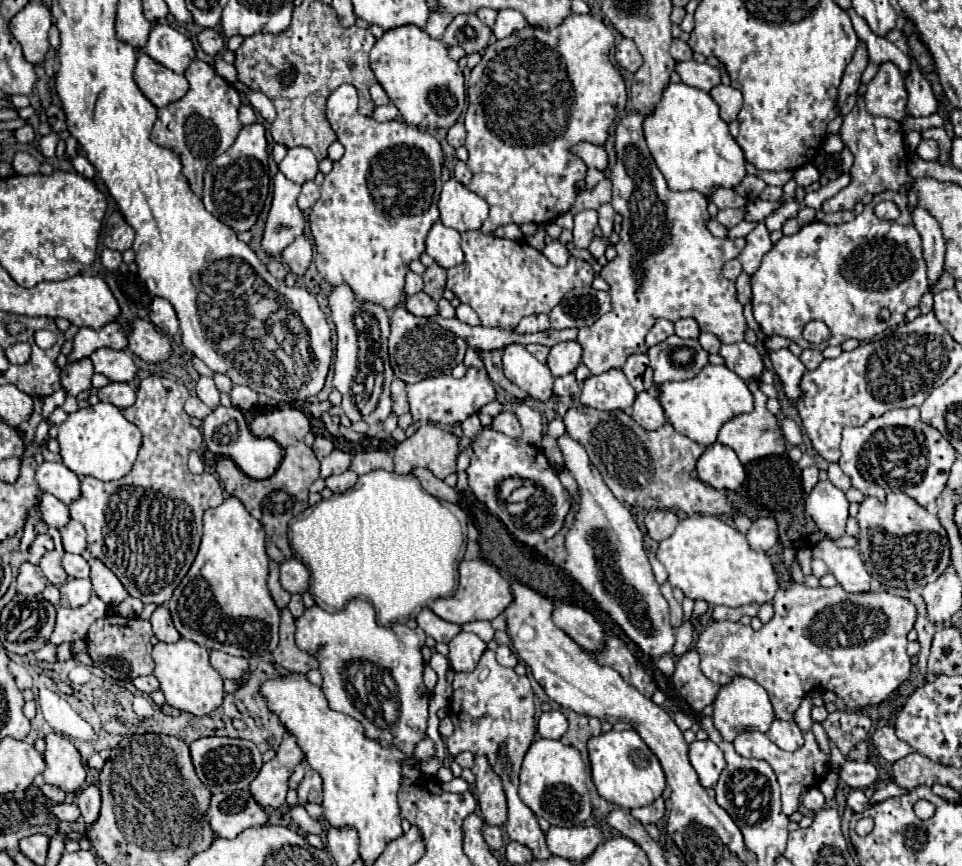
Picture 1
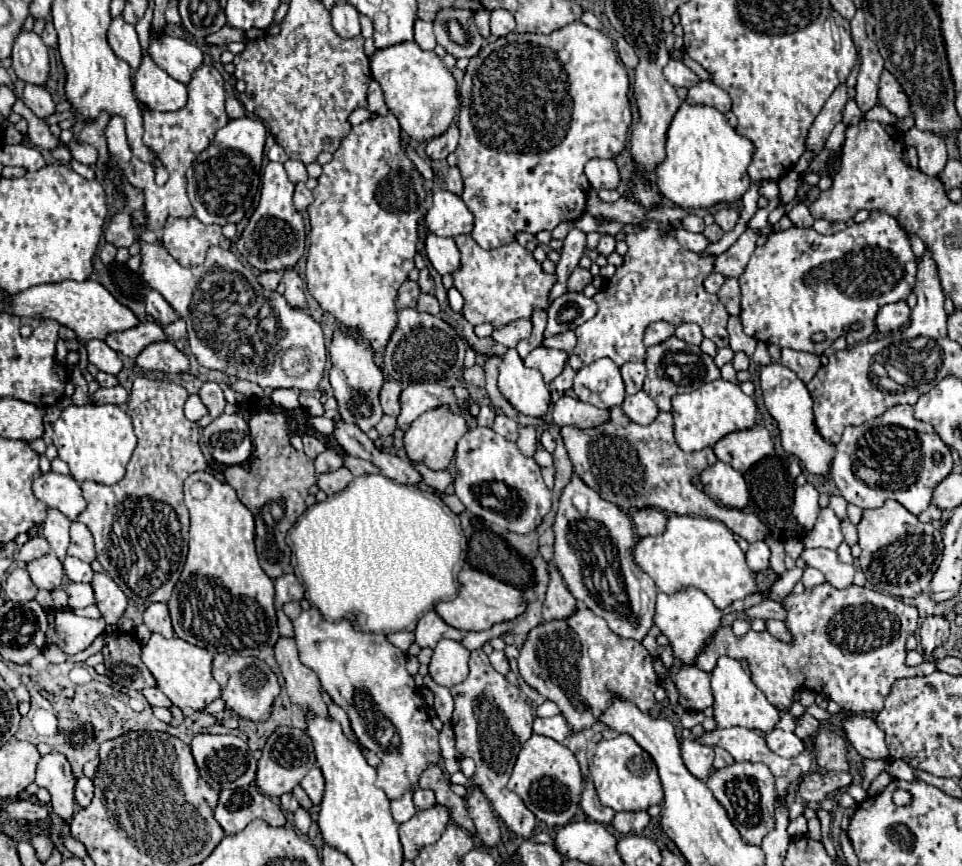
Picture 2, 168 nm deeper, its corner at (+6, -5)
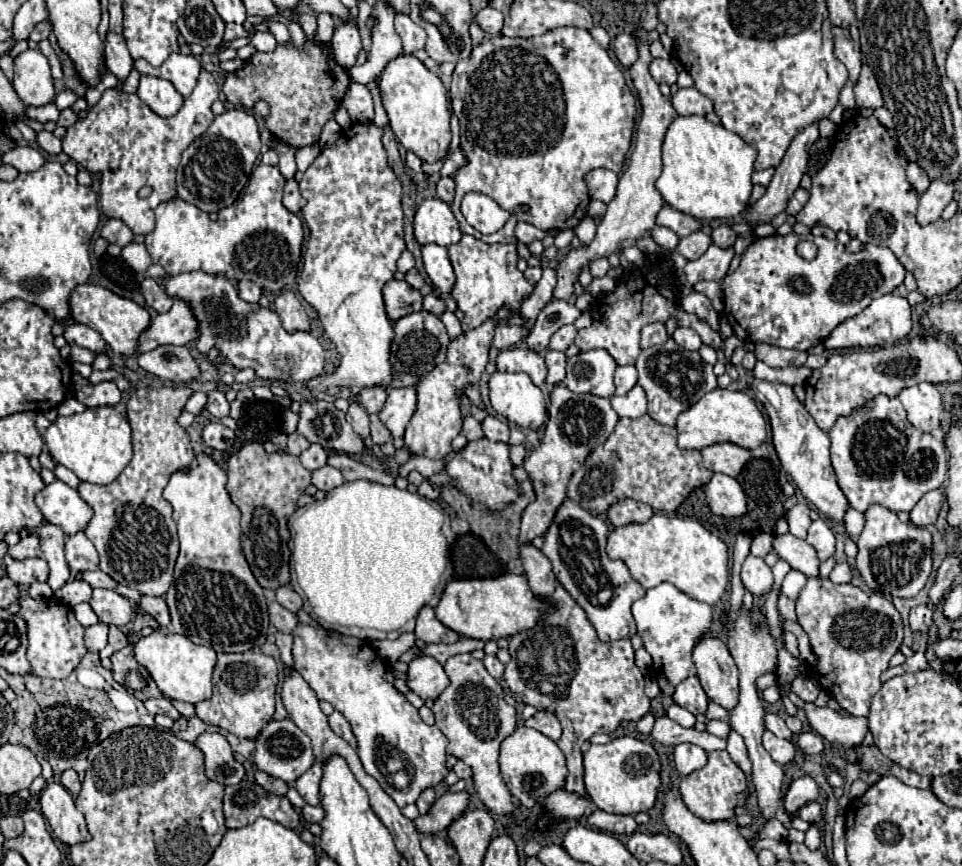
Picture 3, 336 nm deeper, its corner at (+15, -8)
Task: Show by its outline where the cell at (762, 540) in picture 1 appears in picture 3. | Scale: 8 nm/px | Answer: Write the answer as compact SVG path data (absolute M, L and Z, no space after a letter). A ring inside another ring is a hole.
M749 555L743 563L743 569L741 569L741 581L755 597L759 597L759 595L765 595L771 591L773 573L765 565L763 559Z

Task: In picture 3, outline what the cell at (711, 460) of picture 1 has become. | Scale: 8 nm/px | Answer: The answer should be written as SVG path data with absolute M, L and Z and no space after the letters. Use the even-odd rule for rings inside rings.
M715 473L711 477L711 481L703 487L703 491L705 491L707 505L719 517L729 517L729 519L741 517L747 511L745 493L743 493L741 485L737 483L737 479L729 477L729 475Z

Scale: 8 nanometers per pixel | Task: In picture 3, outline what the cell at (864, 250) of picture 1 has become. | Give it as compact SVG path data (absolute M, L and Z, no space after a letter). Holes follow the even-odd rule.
M797 233L771 235L771 237L755 239L743 253L741 265L721 281L721 287L725 293L723 313L729 325L733 327L735 335L743 341L769 343L783 349L809 351L815 345L823 343L839 323L859 315L873 299L893 293L903 283L903 279L905 279L905 267L899 263L899 259L891 249L865 243L859 253L849 253L845 245L841 245L837 239L813 237L811 233L805 237ZM801 239L809 239L817 245L819 255L813 261L805 261L803 257L797 255L795 245Z

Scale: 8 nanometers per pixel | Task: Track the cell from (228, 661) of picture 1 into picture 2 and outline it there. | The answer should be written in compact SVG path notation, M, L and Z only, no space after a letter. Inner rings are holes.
M218 654L212 664L212 674L216 682L222 686L222 700L226 702L226 710L252 722L264 722L266 718L270 718L270 706L274 706L274 698L278 698L280 694L280 684L278 676L270 670L270 666L264 660L252 656L242 658L238 654Z

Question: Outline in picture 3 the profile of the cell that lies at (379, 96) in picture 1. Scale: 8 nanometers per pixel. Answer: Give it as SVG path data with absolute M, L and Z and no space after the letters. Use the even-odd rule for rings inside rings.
M351 83L341 105L349 111L353 121L373 121L373 95L365 85Z

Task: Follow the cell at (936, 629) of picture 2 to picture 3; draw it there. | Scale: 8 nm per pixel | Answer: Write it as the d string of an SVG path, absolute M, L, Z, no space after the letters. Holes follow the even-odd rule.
M927 605L913 607L911 609L911 615L909 615L909 625L917 633L927 633L929 627L933 625L933 609L927 607Z

